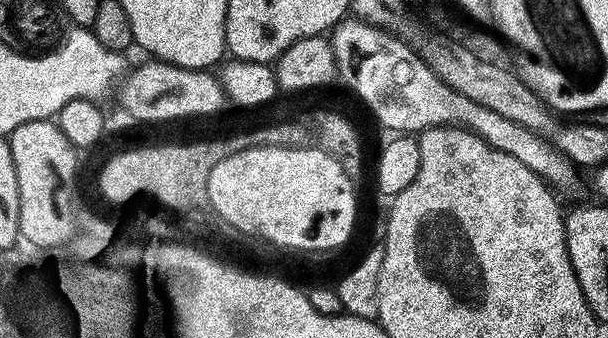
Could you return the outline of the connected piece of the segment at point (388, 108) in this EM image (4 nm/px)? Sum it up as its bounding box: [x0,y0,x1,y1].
[329,16,577,191]

